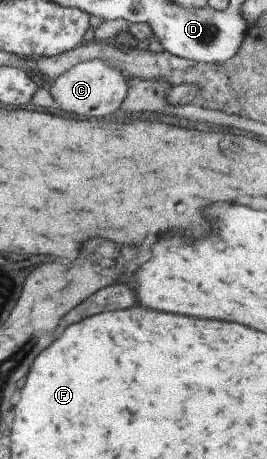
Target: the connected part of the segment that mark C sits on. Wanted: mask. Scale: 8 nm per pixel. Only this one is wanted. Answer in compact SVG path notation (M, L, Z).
M90 60L76 64L60 74L58 78L54 78L48 92L62 112L102 118L112 114L124 102L124 96L128 90L128 78L130 78L129 75L124 75L124 72L116 66L106 64L104 60L102 62Z

